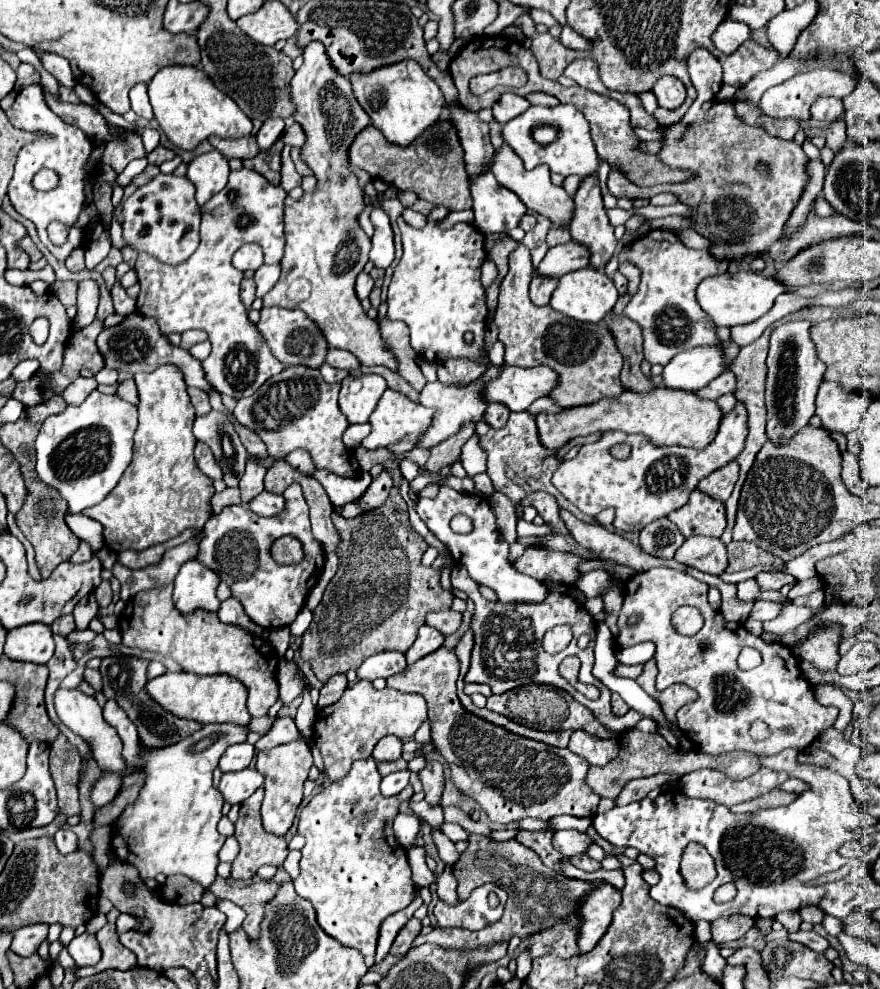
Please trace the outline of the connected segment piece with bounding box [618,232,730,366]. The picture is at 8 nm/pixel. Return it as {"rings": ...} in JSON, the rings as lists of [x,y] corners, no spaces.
{"rings":[[[648,232],[618,252],[620,262],[632,262],[642,270],[638,292],[624,308],[624,316],[642,328],[644,358],[666,366],[678,352],[694,346],[718,346],[714,322],[696,302],[696,286],[714,274],[728,272],[730,260],[718,260],[704,250],[688,248],[674,232]]]}

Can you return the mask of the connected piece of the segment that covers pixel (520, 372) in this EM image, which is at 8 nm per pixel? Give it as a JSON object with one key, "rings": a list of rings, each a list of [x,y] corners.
{"rings":[[[504,364],[502,374],[486,384],[484,396],[488,402],[502,402],[512,412],[518,412],[526,410],[538,398],[550,396],[558,384],[558,374],[548,366],[520,368]]]}

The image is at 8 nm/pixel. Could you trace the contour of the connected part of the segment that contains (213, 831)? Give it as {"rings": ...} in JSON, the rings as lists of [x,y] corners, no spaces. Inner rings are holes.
{"rings":[[[206,724],[198,732],[186,736],[184,740],[164,746],[164,748],[144,748],[140,746],[140,758],[144,760],[140,772],[146,774],[146,782],[140,788],[136,802],[128,804],[124,812],[116,820],[116,832],[112,836],[114,854],[130,866],[138,868],[140,880],[156,878],[158,874],[182,874],[190,880],[210,886],[216,878],[216,866],[220,864],[218,852],[224,844],[224,836],[218,832],[218,822],[222,818],[224,796],[212,784],[212,770],[218,766],[220,756],[230,744],[238,744],[246,740],[248,728],[236,724]]]}

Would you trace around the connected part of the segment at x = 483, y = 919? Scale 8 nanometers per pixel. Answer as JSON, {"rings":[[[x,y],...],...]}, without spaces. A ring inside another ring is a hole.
{"rings":[[[490,882],[478,886],[470,894],[470,898],[458,906],[448,906],[444,902],[438,902],[434,908],[434,916],[440,928],[466,928],[466,930],[479,931],[502,918],[504,904],[506,904],[506,892]],[[488,892],[496,892],[500,896],[498,908],[488,906],[486,900]]]}

